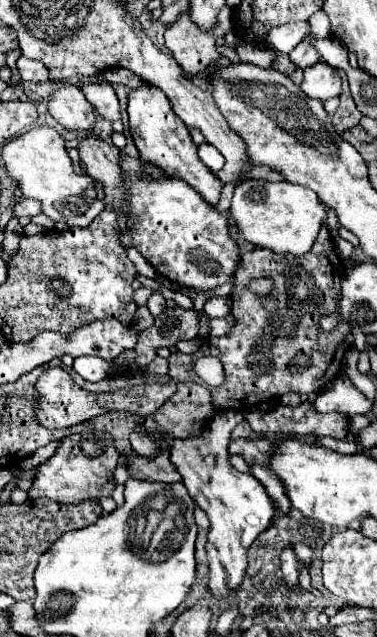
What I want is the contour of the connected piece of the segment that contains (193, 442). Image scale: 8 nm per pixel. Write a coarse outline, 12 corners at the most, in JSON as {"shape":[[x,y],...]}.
{"shape":[[238,411],[198,437],[174,439],[170,461],[210,531],[208,591],[240,591],[248,547],[274,503],[230,465]]}

